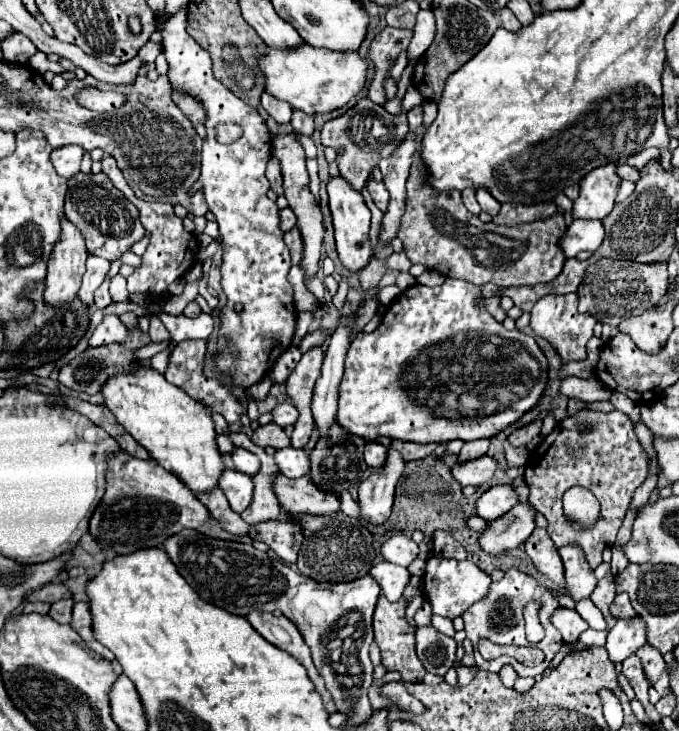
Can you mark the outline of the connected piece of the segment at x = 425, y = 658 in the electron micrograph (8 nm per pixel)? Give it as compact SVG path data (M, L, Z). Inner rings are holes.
M425 626L425 628L417 628L417 656L423 662L427 672L433 674L445 674L453 662L455 662L455 650L457 650L457 642L445 634L439 634L433 626Z

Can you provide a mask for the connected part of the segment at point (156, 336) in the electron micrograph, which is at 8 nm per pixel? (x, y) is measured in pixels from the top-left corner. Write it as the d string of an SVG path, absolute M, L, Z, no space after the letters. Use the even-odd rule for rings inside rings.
M151 318L151 328L149 328L149 338L151 338L151 342L163 342L163 340L167 340L167 342L171 342L171 334L167 332L167 328L161 324L161 320L159 318Z

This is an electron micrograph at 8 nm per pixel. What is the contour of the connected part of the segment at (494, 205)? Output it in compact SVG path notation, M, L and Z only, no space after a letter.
M477 188L477 202L479 202L481 210L491 214L491 216L495 216L499 212L499 208L501 208L501 204L485 188Z

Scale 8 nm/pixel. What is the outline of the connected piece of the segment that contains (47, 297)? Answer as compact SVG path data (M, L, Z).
M63 220L61 226L63 232L53 248L45 278L43 300L49 306L69 304L77 296L85 274L87 250L83 234L69 220Z

